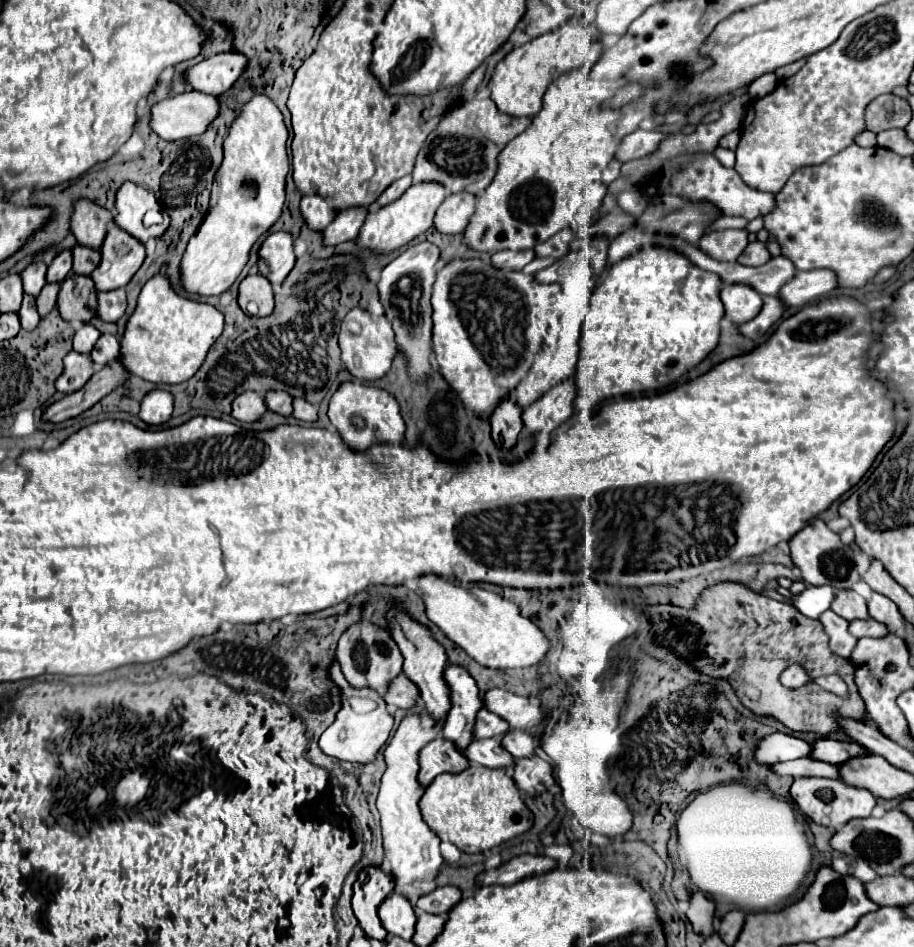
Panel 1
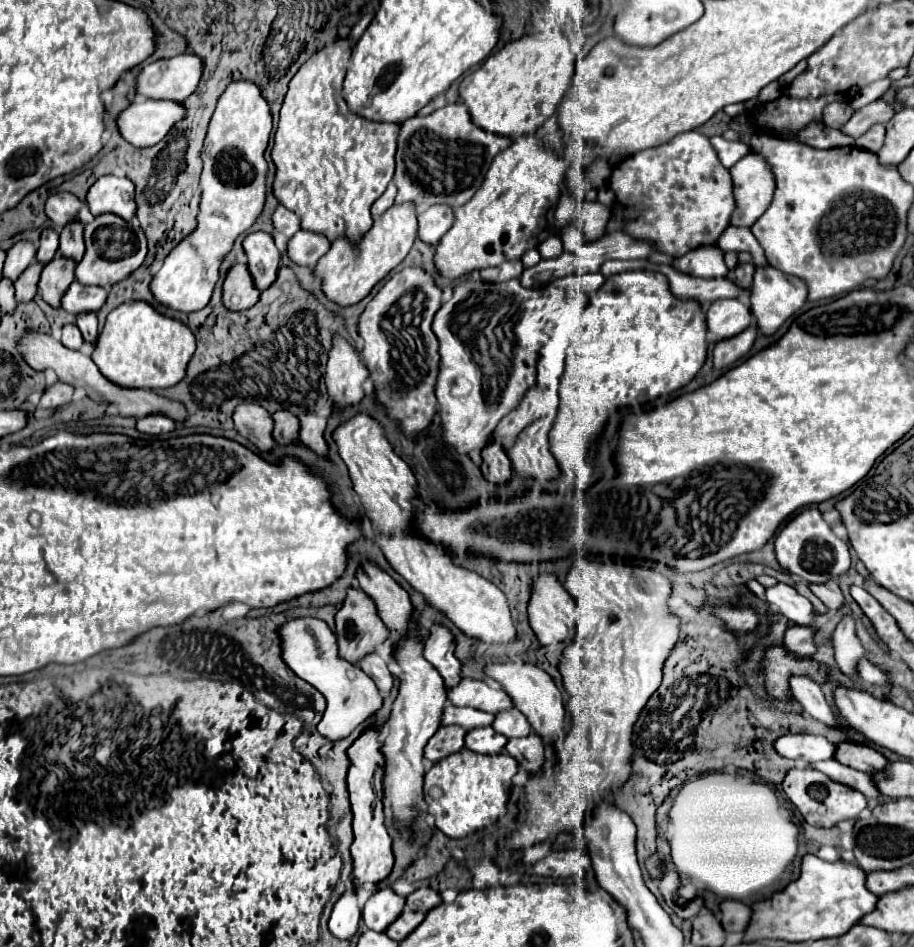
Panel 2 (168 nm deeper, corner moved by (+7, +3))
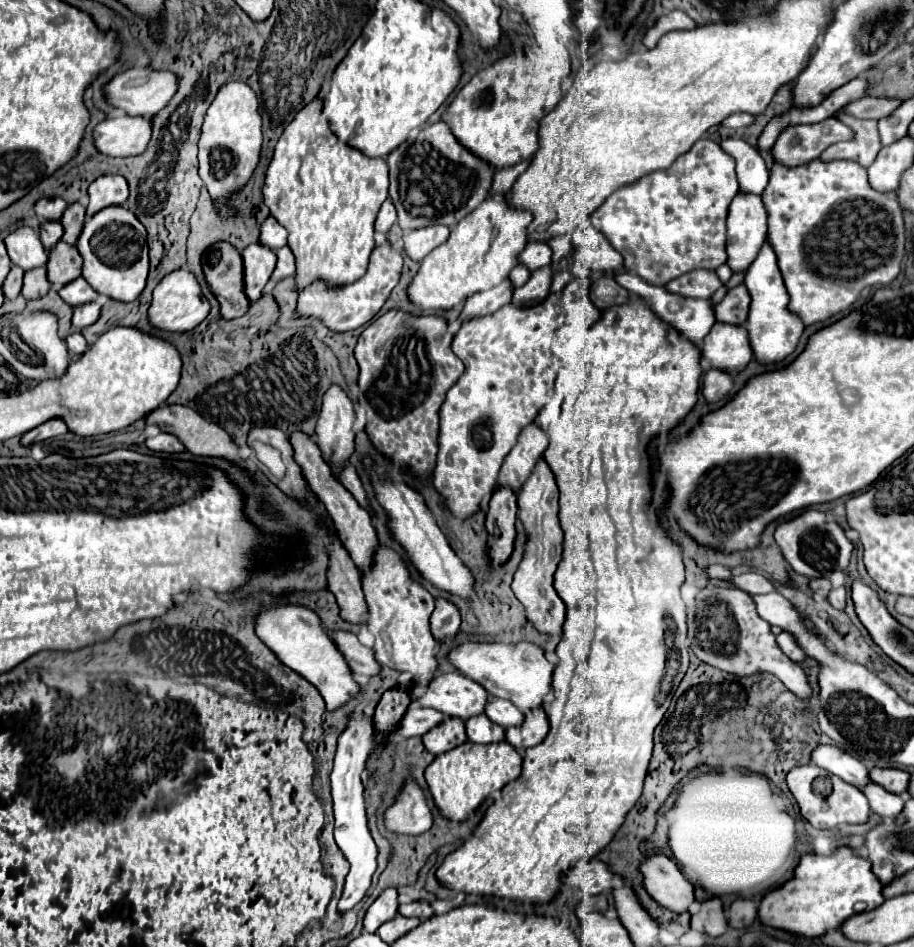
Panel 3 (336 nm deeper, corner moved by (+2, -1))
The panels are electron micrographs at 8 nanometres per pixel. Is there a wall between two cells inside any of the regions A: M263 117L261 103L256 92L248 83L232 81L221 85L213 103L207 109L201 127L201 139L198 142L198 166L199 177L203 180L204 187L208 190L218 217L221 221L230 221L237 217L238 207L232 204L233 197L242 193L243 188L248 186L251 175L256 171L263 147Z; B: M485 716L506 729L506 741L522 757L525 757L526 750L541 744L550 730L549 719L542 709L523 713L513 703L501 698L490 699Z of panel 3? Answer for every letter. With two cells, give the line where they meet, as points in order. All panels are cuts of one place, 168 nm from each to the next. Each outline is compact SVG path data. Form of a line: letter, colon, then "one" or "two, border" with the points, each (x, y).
A: one
B: two, border (524, 713), (521, 725), (506, 729)

